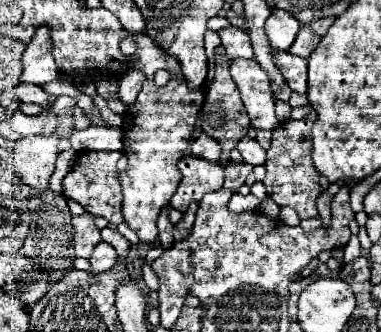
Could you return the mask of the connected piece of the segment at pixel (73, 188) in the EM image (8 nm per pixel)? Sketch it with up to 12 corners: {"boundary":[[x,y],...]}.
{"boundary":[[90,151],[90,169],[64,177],[64,195],[120,225],[116,163],[124,151]]}

